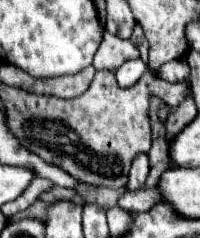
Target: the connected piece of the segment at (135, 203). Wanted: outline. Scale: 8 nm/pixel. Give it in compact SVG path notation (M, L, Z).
M146 188L146 190L138 190L138 192L126 192L118 200L118 204L128 212L150 210L158 202L160 202L160 192L156 192L156 188Z

